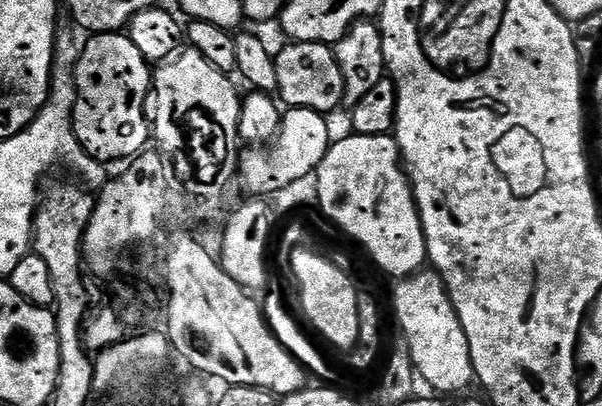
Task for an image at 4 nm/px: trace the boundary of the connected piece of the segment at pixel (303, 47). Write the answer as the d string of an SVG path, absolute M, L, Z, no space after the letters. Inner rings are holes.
M290 41L285 45L289 46L281 51L278 49L275 54L275 73L279 76L276 93L280 101L295 110L314 110L326 116L332 115L332 110L345 102L345 81L334 47L324 42Z

